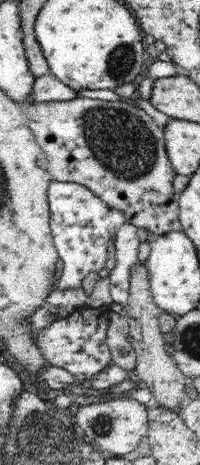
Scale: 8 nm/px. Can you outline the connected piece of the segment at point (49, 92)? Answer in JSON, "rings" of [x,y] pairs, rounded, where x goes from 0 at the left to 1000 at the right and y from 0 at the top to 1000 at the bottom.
{"rings":[[[240,155],[175,170],[160,202],[140,211],[140,224],[370,215],[390,206],[400,206],[395,194],[350,189],[350,183],[320,181],[300,170],[260,161],[255,155]]]}

